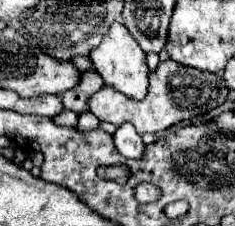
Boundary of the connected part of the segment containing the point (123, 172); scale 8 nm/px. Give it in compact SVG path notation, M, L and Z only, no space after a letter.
M117 165L117 167L105 167L99 171L109 171L109 179L113 181L127 181L129 179L129 167L125 165Z

